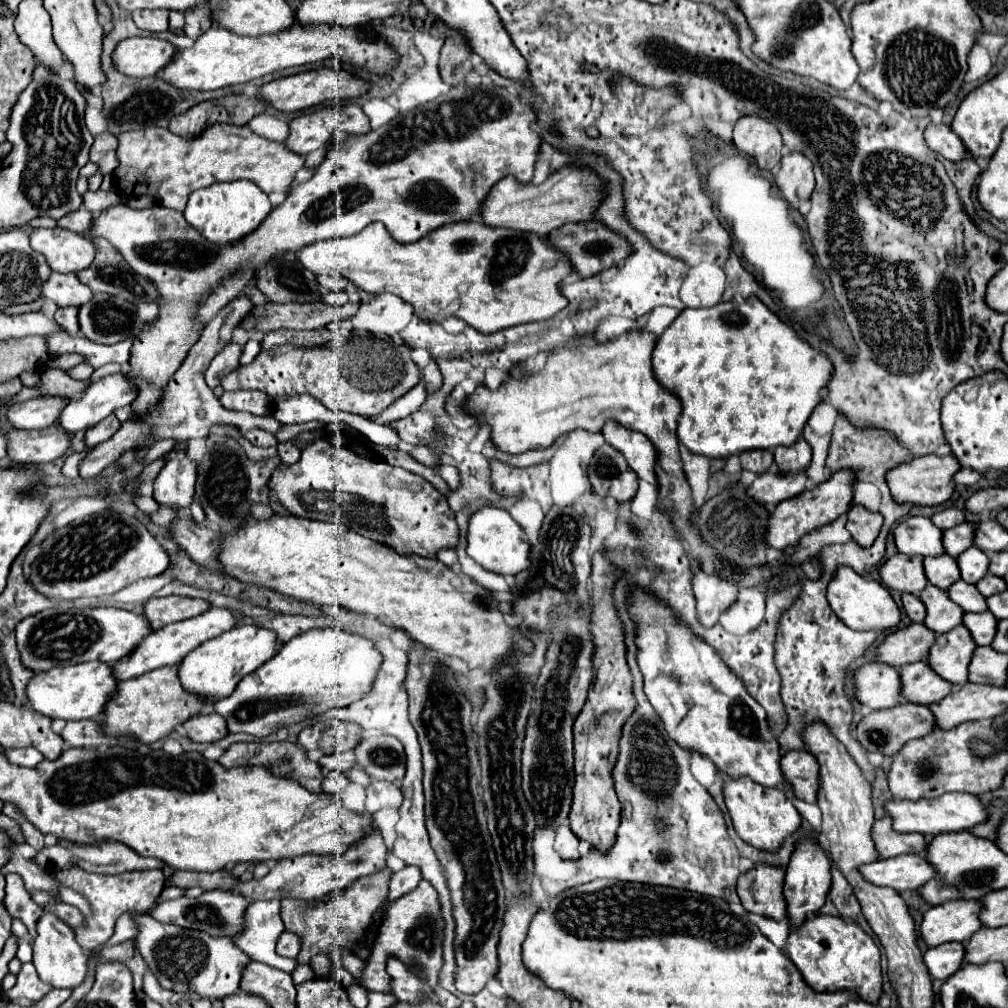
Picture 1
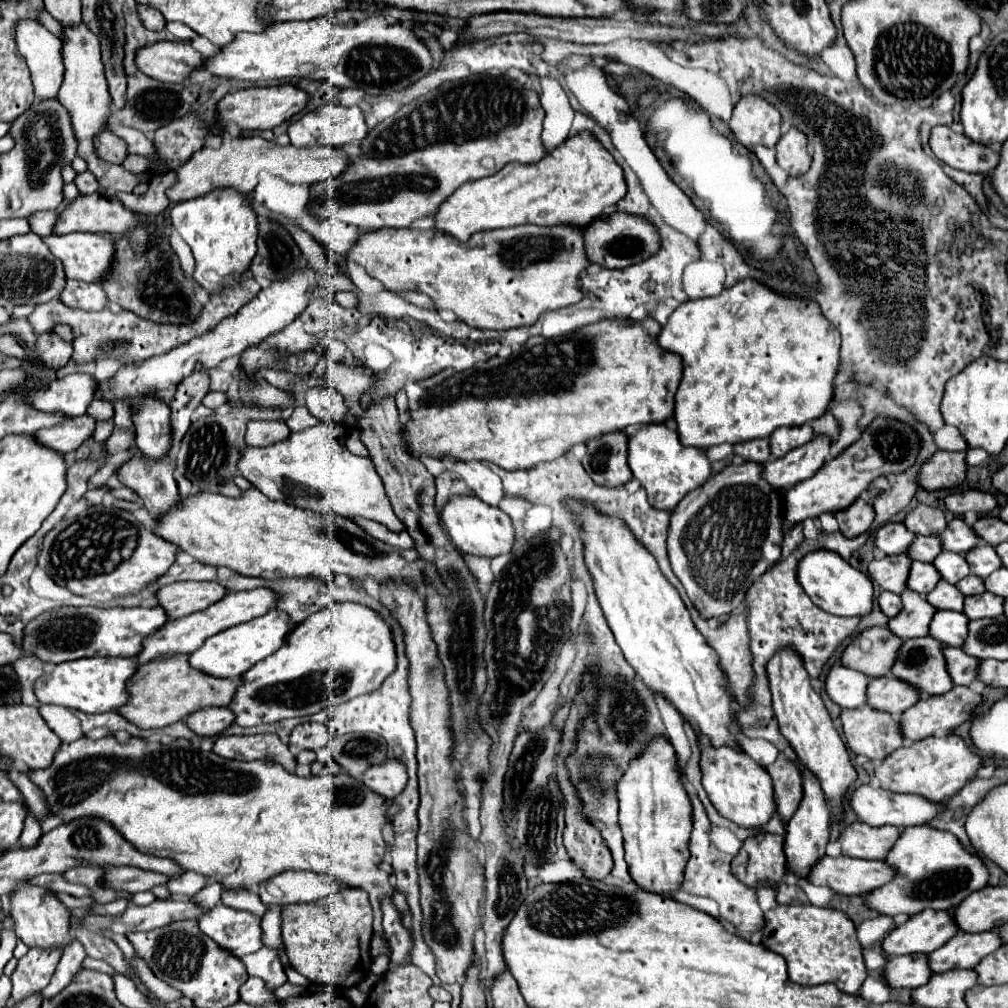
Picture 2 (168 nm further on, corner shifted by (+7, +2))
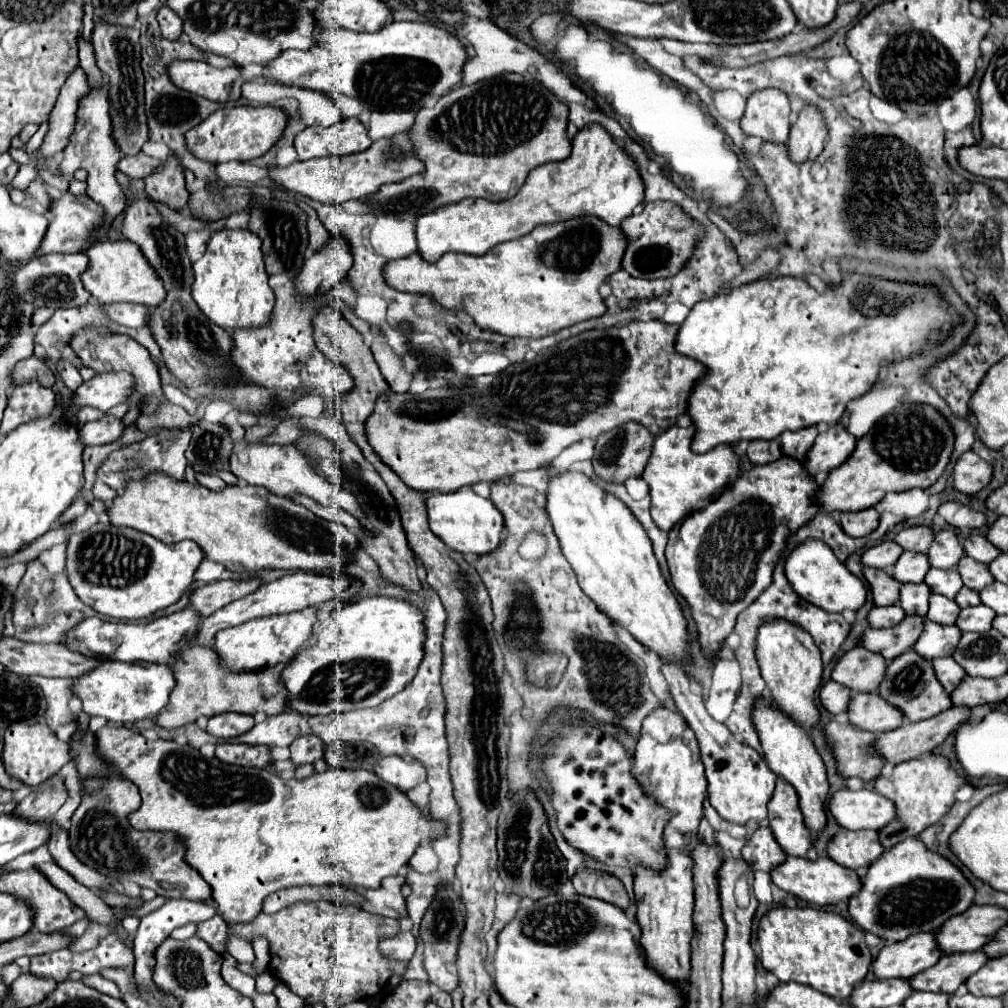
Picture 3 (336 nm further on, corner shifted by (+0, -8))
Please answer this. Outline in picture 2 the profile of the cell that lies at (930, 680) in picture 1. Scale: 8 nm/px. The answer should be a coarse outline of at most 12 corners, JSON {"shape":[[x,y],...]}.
{"shape":[[873,678],[867,706],[893,716],[903,714],[921,696],[893,680]]}

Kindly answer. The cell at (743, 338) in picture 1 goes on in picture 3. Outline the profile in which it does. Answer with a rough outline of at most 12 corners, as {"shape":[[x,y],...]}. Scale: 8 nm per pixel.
{"shape":[[850,274],[698,302],[692,452],[836,424],[960,318]]}

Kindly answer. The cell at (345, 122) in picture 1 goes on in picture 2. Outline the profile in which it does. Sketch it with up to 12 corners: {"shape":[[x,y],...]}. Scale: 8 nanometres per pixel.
{"shape":[[325,104],[289,126],[293,146],[345,146],[367,136],[359,106]]}

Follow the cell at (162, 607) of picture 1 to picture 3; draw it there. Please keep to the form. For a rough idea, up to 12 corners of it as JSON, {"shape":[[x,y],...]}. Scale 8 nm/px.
{"shape":[[258,580],[212,582],[190,594],[204,618],[252,594]]}

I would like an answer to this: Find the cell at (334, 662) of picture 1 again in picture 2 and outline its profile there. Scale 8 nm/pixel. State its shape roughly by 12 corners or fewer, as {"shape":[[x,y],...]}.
{"shape":[[333,602],[243,674],[235,724],[309,716],[395,672],[391,626]]}

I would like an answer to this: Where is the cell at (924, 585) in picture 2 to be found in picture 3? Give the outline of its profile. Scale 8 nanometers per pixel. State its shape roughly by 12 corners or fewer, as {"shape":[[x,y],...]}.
{"shape":[[902,584],[900,606],[906,614],[926,616],[928,586]]}

